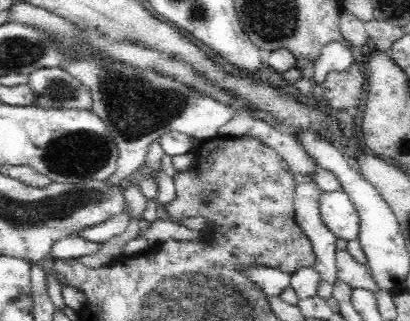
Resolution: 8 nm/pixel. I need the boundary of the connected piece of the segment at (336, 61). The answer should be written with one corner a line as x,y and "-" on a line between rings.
330,41
323,47
319,60
314,63
314,83
323,85
331,72
344,72
353,62
353,54
349,48
341,45
339,41

